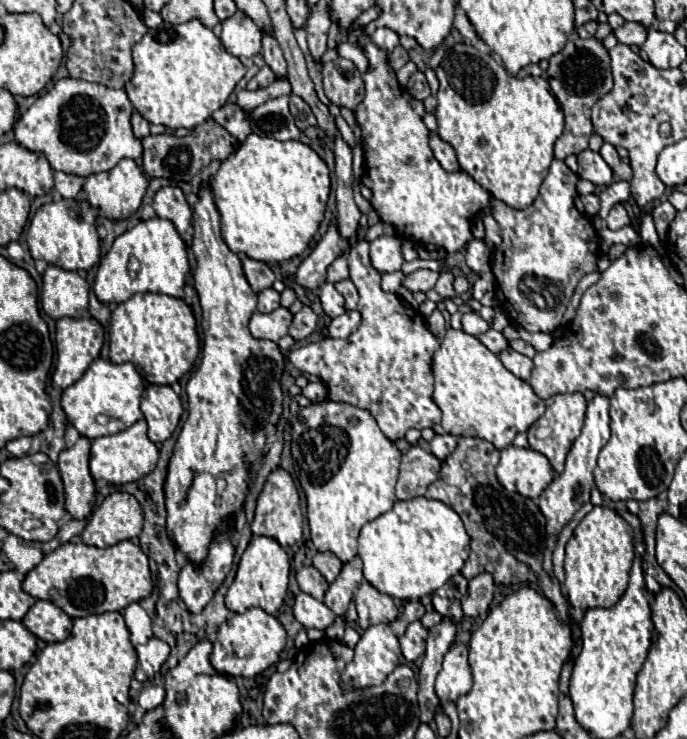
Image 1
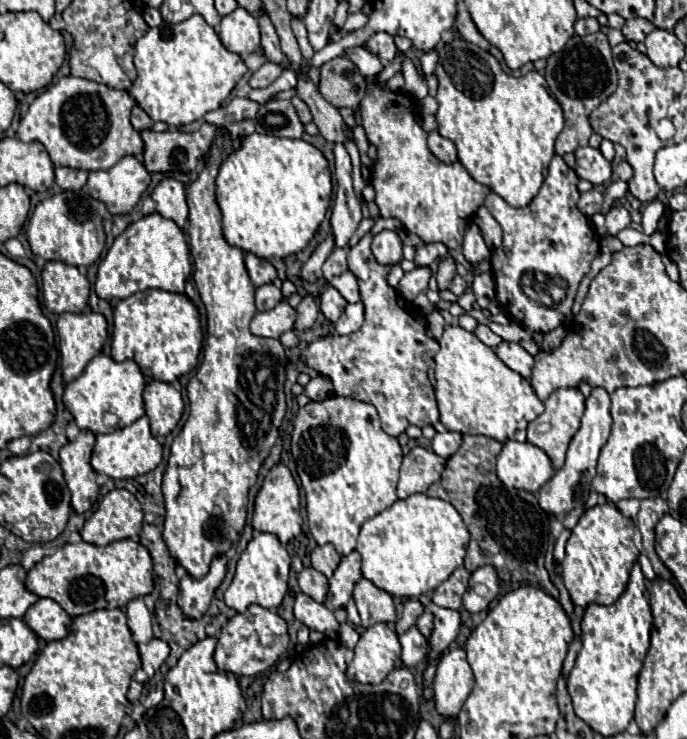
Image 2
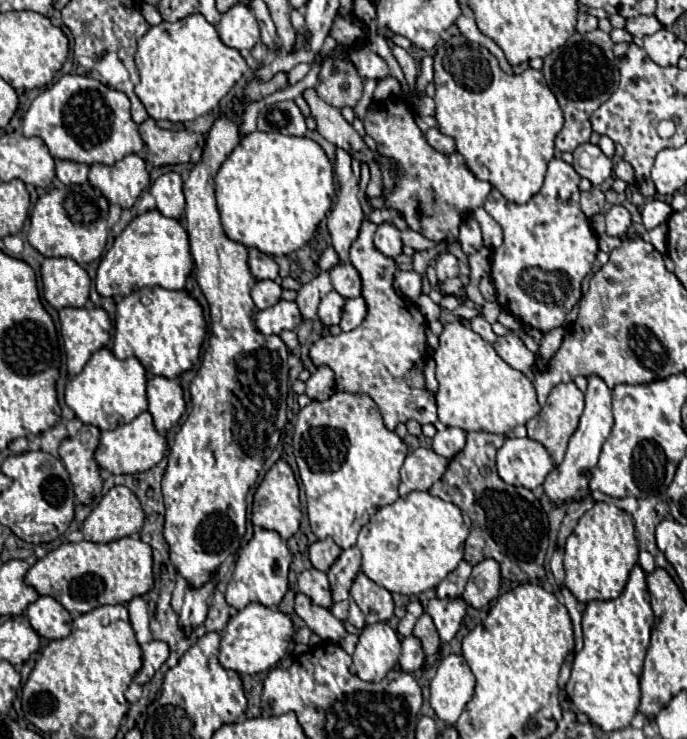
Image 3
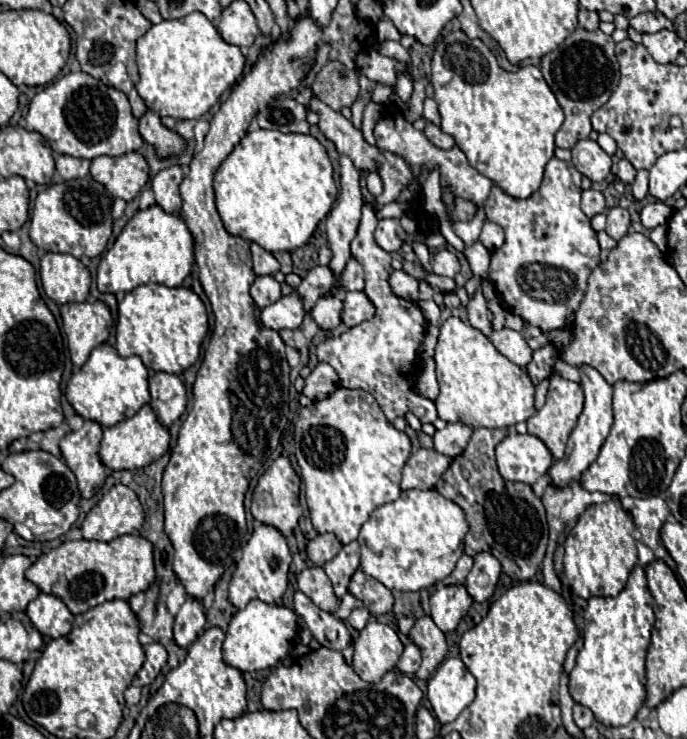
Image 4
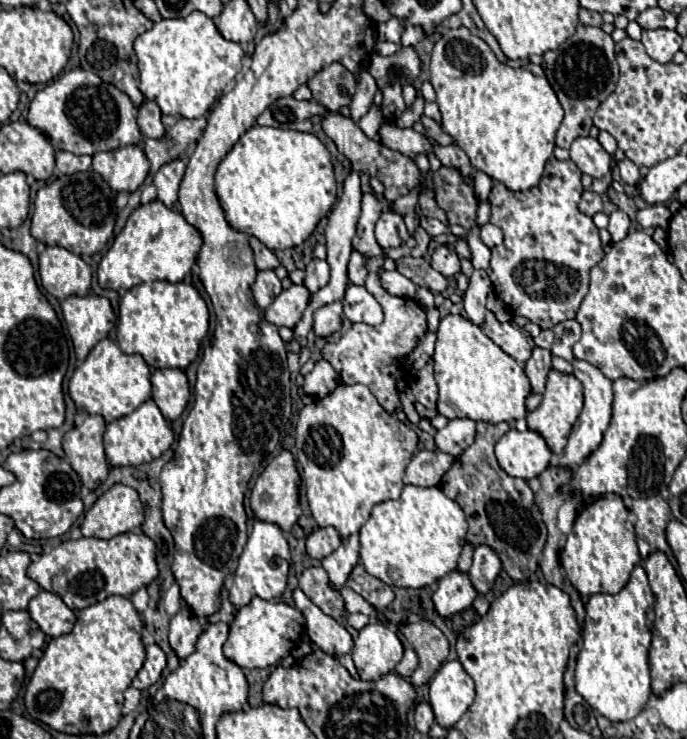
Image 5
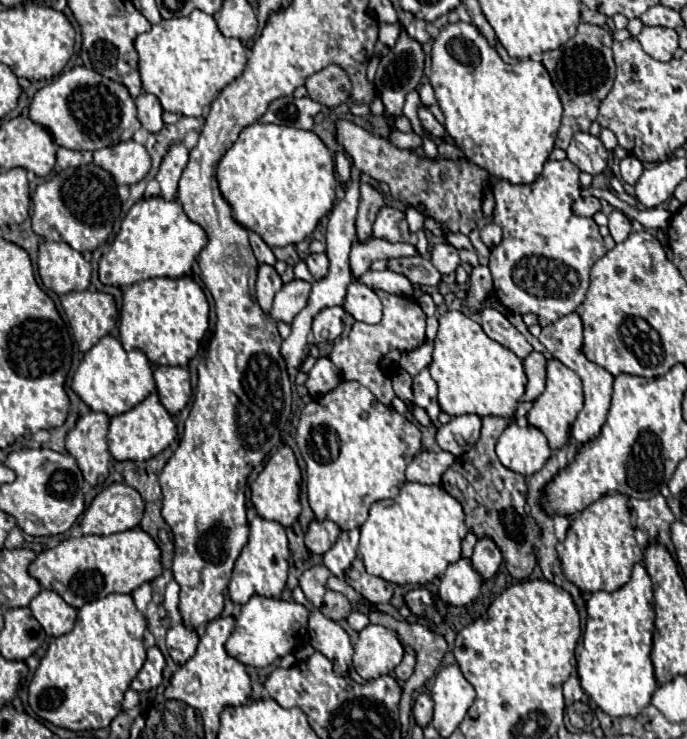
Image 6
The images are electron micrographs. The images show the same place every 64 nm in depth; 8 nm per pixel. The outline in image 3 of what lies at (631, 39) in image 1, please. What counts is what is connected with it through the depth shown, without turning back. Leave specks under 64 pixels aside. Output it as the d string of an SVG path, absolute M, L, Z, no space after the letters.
M636 16L626 22L626 30L636 38L644 38L646 34L654 34L660 28L662 28L662 24L654 16Z

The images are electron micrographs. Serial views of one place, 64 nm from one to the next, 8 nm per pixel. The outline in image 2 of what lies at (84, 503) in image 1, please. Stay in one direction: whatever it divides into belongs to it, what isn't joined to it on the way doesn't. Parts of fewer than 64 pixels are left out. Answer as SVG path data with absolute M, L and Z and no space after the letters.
M80 432L74 442L68 442L60 450L60 466L64 470L66 484L72 492L72 508L76 514L84 514L92 508L98 498L96 472L90 466L90 454L94 446L92 432Z

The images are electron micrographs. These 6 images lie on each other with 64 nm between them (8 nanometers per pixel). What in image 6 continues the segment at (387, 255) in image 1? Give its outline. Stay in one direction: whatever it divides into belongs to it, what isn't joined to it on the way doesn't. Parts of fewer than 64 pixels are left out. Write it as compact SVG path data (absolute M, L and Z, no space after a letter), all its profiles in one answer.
M384 206L376 218L374 236L380 240L388 240L392 244L408 242L410 230L405 219L405 213Z

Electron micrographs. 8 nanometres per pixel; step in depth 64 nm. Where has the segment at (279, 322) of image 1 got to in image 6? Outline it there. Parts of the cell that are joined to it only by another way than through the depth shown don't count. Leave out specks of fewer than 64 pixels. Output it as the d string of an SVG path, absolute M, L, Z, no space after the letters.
M292 280L290 284L284 284L282 290L274 298L270 318L274 322L292 324L292 320L298 316L298 312L306 306L310 288L312 288L310 282L302 282L302 280Z

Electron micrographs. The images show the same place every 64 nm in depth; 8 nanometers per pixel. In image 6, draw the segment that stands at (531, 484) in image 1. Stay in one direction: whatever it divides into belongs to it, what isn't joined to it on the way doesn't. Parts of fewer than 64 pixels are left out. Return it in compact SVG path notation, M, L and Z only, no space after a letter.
M510 424L496 442L496 454L508 470L532 476L544 468L552 450L548 448L546 436L538 428L518 428L516 424Z

